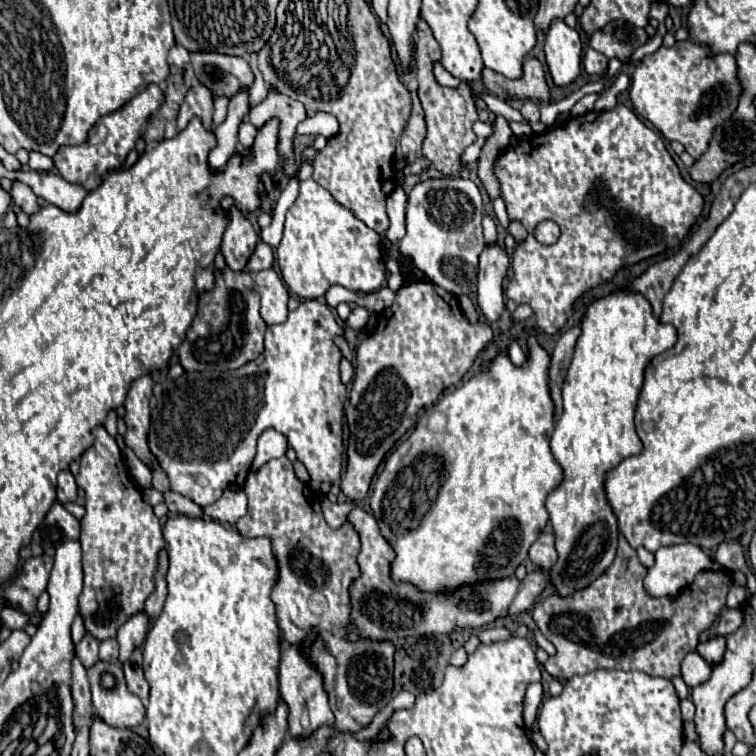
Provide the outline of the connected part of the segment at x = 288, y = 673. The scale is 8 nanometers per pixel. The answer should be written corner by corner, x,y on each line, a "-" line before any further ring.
289,646
281,656
279,684
281,684
281,688
279,688
281,700
289,708
289,718
287,718
287,726
289,726
287,734
289,736
311,734
311,730
317,730
325,722
333,722
333,714
327,704
327,694
323,690
321,674
301,656
301,652
295,646

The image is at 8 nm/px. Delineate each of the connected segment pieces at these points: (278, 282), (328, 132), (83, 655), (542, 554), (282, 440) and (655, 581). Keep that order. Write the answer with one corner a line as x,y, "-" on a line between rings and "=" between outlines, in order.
275,270
251,274
261,296
261,316
267,324
281,324
287,320
289,292
283,278
=
315,112
297,126
297,134
321,134
325,138
333,138
339,134
339,122
327,112
=
85,634
83,640
77,644
77,656
81,658
83,666
85,668
93,666
99,660
97,654
99,654
99,642
91,634
=
551,532
541,534
529,548
529,560
545,570
549,570
551,566
555,566
559,554
555,550
555,536
=
265,430
259,436
259,442
257,442
257,456
253,460
253,468
261,468
269,460
285,456
287,448
289,448
289,442
287,442
287,438
281,432
=
661,546
655,552
655,564
647,570
645,590
653,598
679,594
693,582
697,572
707,568
713,568
713,564
699,546

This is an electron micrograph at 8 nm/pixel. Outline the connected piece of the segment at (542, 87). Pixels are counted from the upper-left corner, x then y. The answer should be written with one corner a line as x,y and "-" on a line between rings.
527,58
523,62
523,76
509,80
503,78
503,74
495,74
495,70
487,70
483,68
483,84
485,88
507,100
507,98
535,98
541,102
549,100
549,88
545,82
545,74
543,74
543,66
537,58

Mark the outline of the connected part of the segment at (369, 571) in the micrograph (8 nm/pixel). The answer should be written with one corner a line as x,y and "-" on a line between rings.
353,508
347,516
355,526
361,538
361,552
357,556
357,564
361,568
361,576
351,586
351,602
353,602
353,620
355,632
349,640
357,640
361,636
369,636
373,640
397,640
403,636
415,634
447,634
453,630
465,628
481,628
495,618
507,614
519,614
533,606
537,596
551,584
551,578
545,570
537,568
525,576
525,580
517,580
509,576
505,580
481,582
475,586
461,588
453,594
423,594
411,584
395,584
389,578
389,564
395,558
389,542
381,536
375,518
361,508

